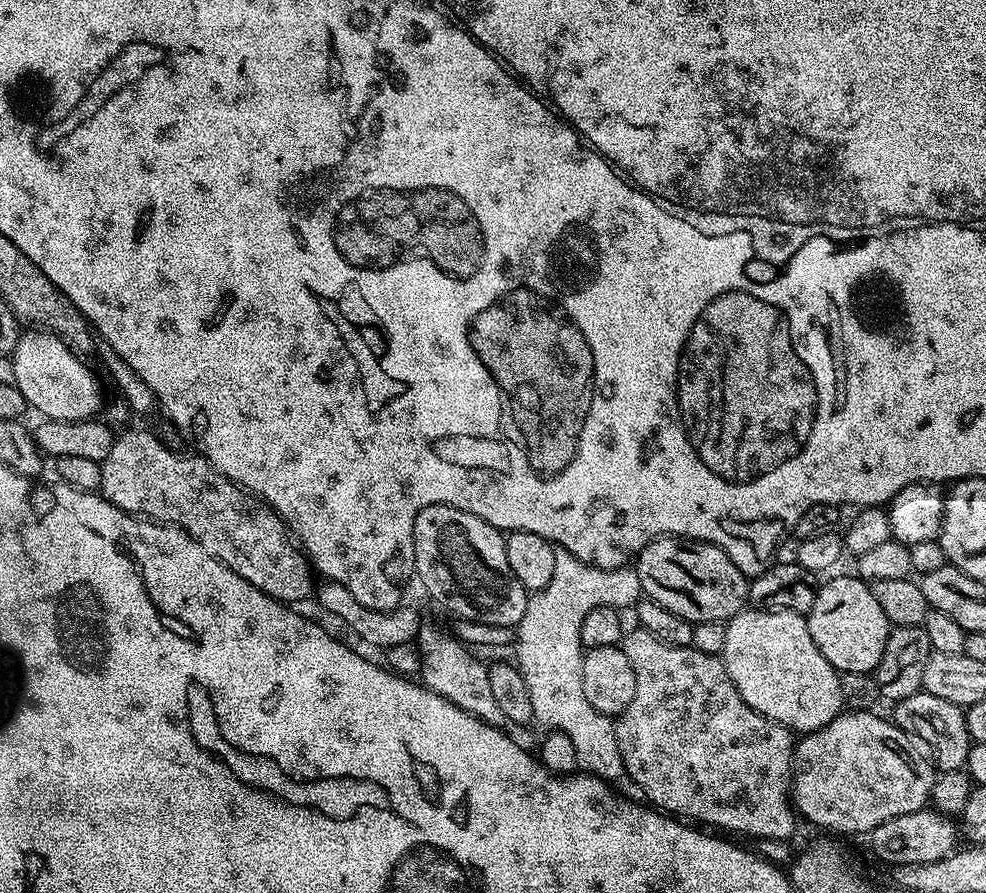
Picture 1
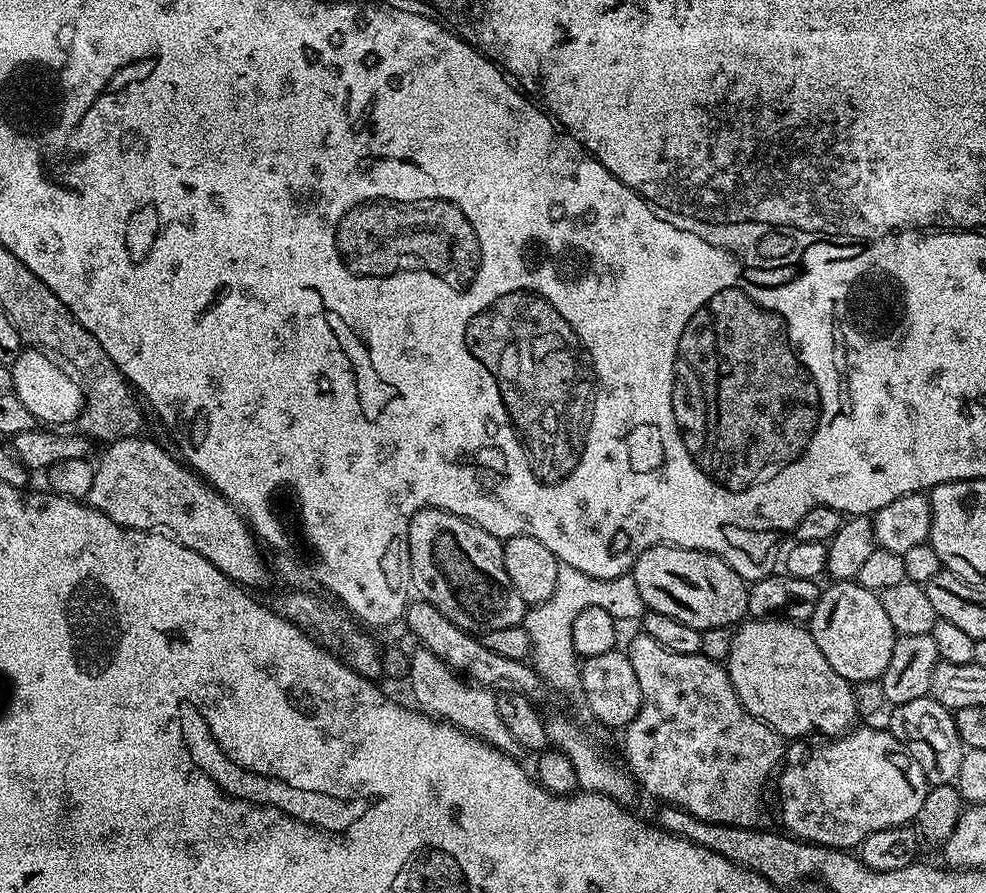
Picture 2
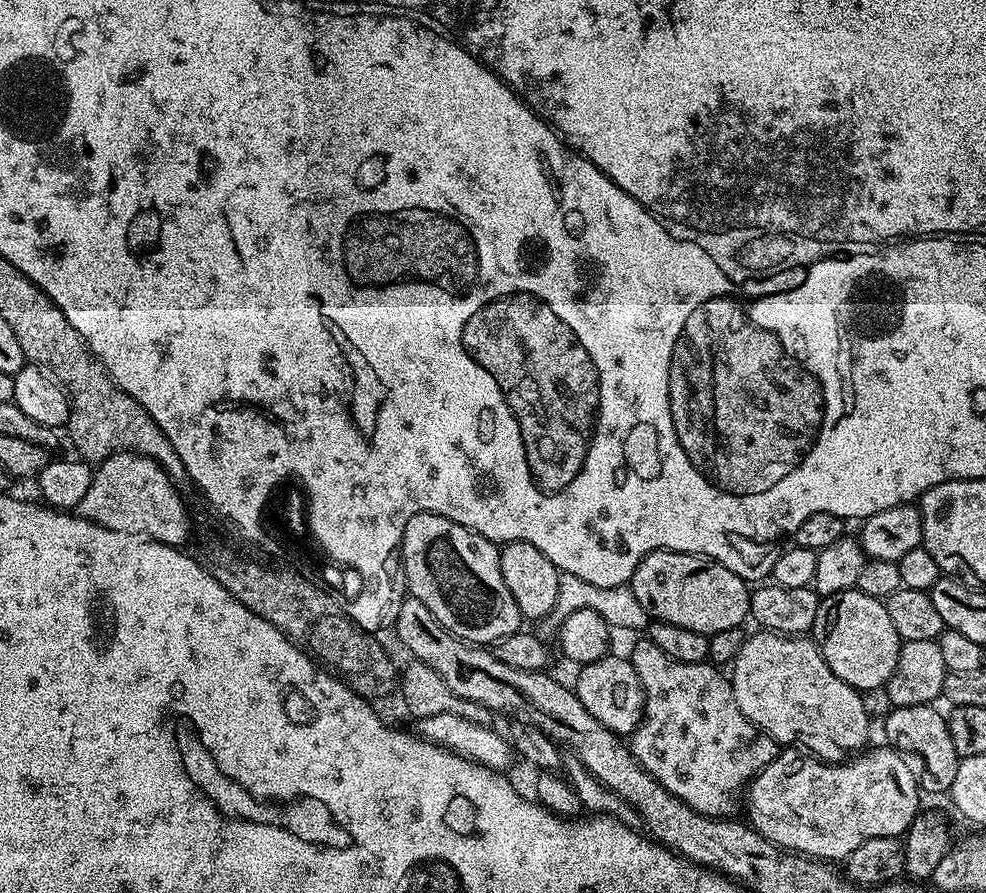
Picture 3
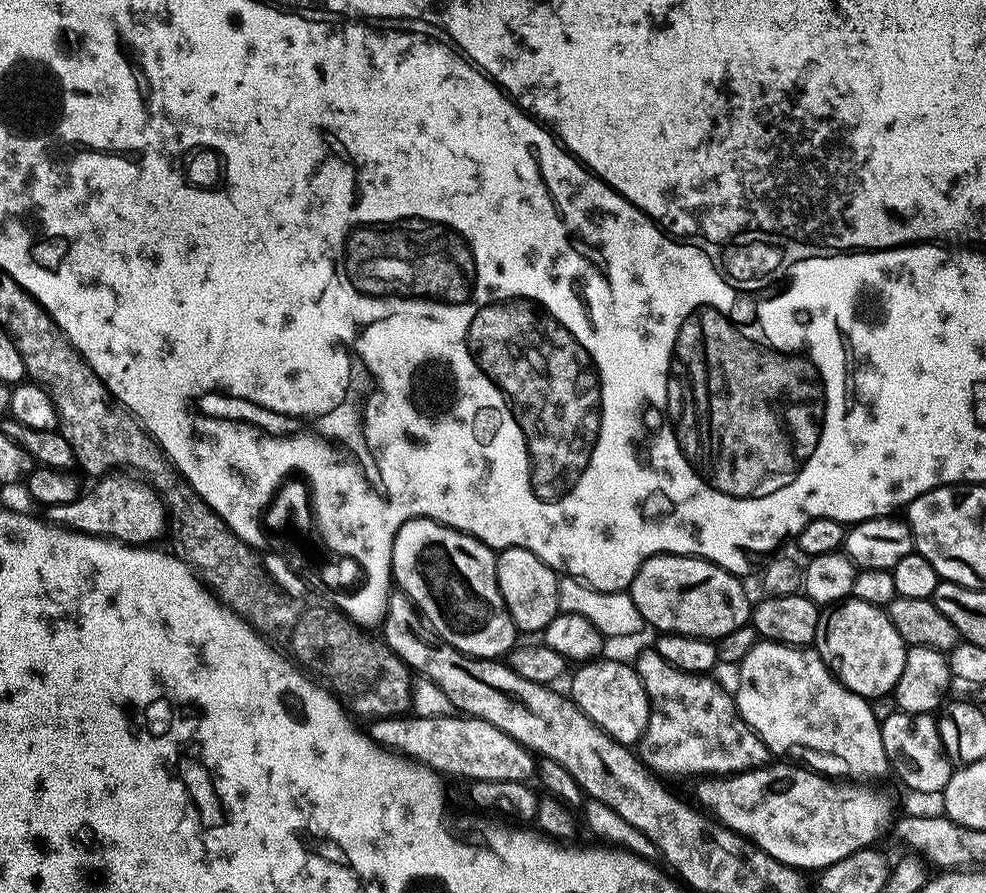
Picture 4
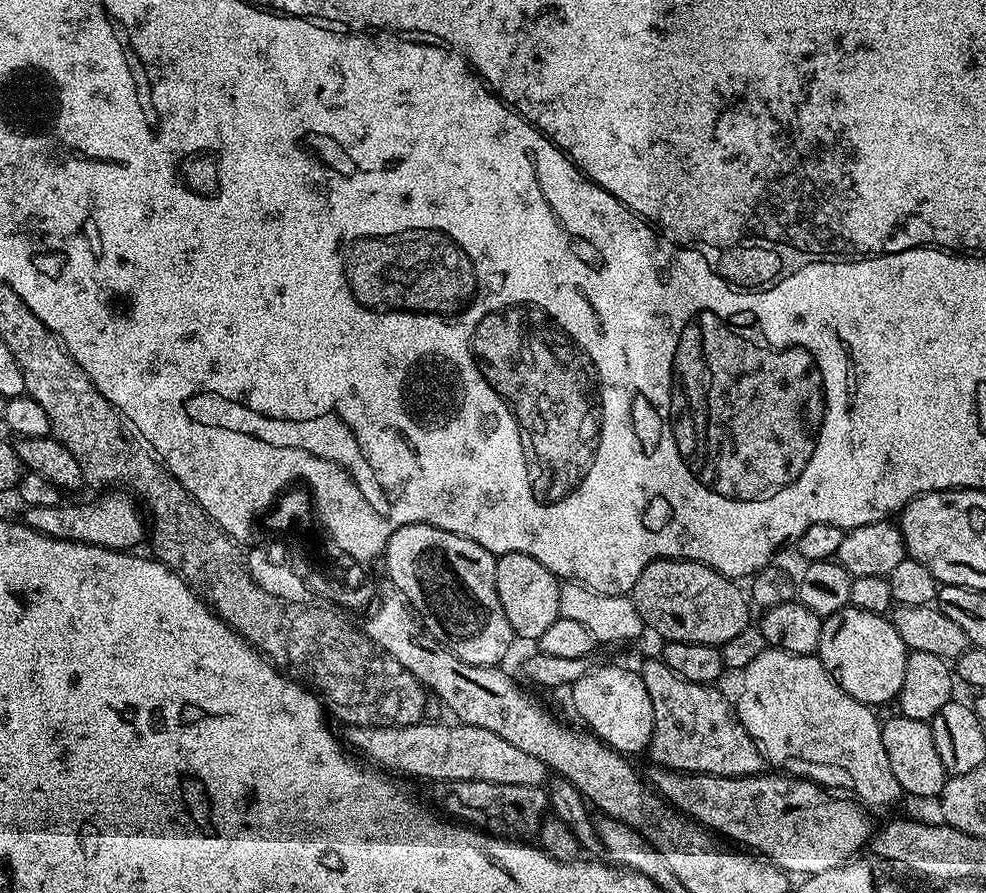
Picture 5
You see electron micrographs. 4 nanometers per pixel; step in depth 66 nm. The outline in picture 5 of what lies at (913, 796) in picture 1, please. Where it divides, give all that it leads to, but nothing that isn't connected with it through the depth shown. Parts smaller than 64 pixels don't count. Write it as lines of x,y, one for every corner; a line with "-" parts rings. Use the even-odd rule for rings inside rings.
659,766
649,769
648,776
646,772
646,780
657,796
696,823
704,825
721,837
729,836
730,839
737,840
740,843
737,845
759,854
789,874
804,872
800,874
810,877
822,870
830,870
853,859
859,853
856,851
863,844
865,847
870,840
867,816
869,813
855,799
839,800
838,797
831,796
826,789
819,788
812,780
799,780
796,776
768,776
769,774
710,776
707,772
682,773

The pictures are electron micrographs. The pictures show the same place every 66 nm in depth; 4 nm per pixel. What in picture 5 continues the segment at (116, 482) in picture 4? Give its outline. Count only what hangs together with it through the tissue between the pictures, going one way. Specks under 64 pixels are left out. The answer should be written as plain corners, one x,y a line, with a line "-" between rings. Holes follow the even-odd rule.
108,490
97,495
100,497
90,501
89,504
61,502
52,508
28,508
22,520
35,532
59,540
72,540
76,544
95,544
97,548
135,549
135,544
140,544
143,540
145,543
146,540
146,520
145,517
144,520
140,517
141,505
131,495
115,496
112,492
115,491

